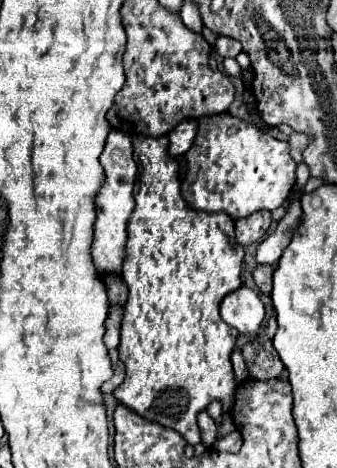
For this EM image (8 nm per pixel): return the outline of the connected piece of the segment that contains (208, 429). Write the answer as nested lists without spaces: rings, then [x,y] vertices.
[[[202,411],[202,413],[198,415],[198,425],[200,425],[200,431],[202,431],[202,443],[204,443],[206,449],[210,449],[210,447],[214,445],[216,437],[218,437],[216,423],[214,423],[214,419],[212,419],[206,411]]]

